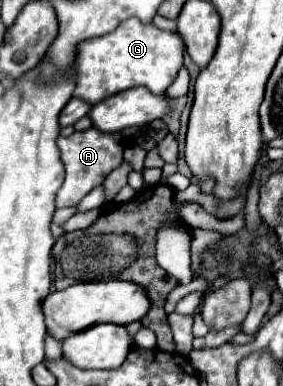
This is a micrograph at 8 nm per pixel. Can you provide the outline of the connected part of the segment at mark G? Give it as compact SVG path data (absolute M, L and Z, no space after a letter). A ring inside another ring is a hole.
M130 17L120 23L116 31L78 45L74 95L90 105L138 85L146 87L150 93L164 95L182 69L182 57L184 39L180 39L176 31L164 31L152 23L146 25L140 19Z

